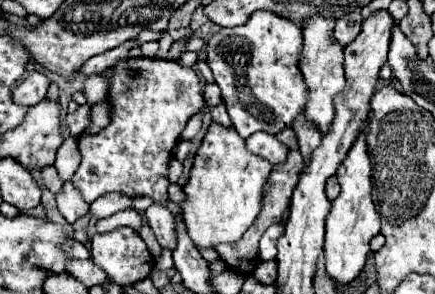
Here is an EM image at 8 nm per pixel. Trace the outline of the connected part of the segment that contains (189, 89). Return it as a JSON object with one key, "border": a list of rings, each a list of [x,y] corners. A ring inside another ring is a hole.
{"border":[[[147,56],[121,60],[115,66],[103,70],[101,74],[109,84],[107,102],[111,104],[111,122],[97,134],[83,132],[77,138],[83,160],[73,174],[73,184],[88,204],[107,192],[121,192],[127,198],[151,196],[155,204],[165,206],[165,202],[169,200],[167,188],[171,184],[167,178],[167,168],[173,160],[173,148],[177,146],[189,118],[205,106],[203,82],[191,68],[183,68],[175,60],[157,60]]]}

